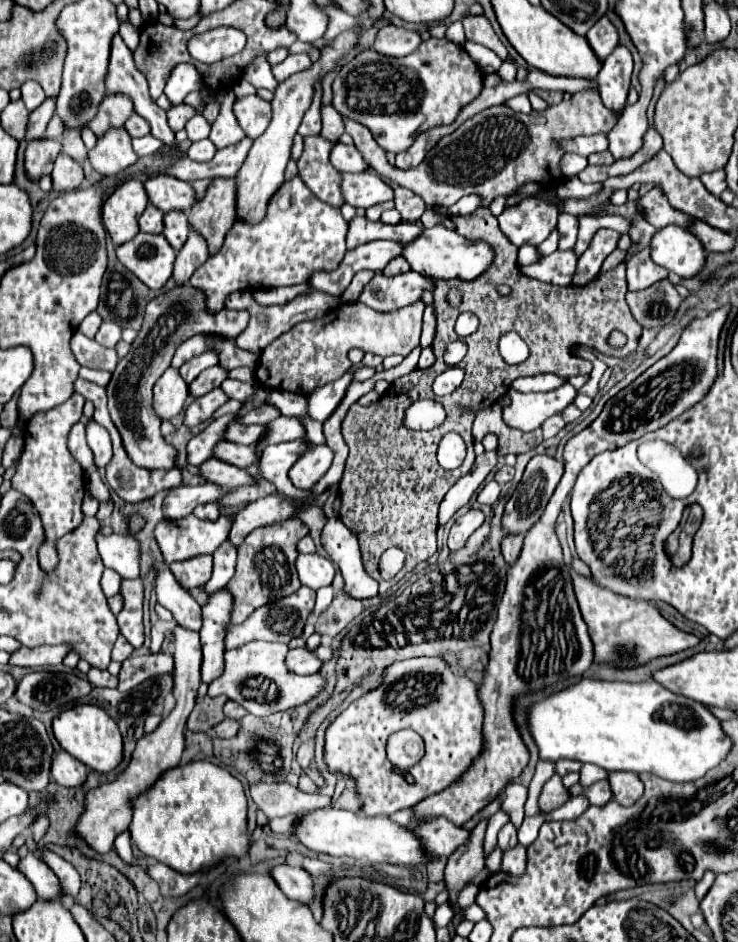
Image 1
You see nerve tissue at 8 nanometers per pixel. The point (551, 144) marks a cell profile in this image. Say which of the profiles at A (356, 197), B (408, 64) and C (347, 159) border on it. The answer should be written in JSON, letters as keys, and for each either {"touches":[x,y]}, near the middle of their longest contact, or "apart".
{"A":{"touches":[383,178]},"B":{"touches":[368,130]},"C":{"touches":[361,155]}}

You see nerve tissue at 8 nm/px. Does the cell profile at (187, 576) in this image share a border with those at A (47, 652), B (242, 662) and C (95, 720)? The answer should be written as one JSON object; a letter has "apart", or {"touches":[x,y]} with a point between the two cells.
{"A":"apart","B":"apart","C":"apart"}

